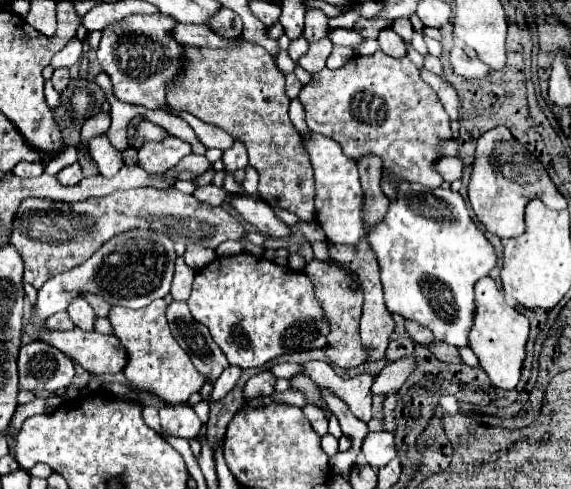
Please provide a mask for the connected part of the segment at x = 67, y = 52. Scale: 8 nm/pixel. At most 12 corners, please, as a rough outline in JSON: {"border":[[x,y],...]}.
{"border":[[82,41],[70,43],[52,59],[52,67],[72,67],[82,55]]}

